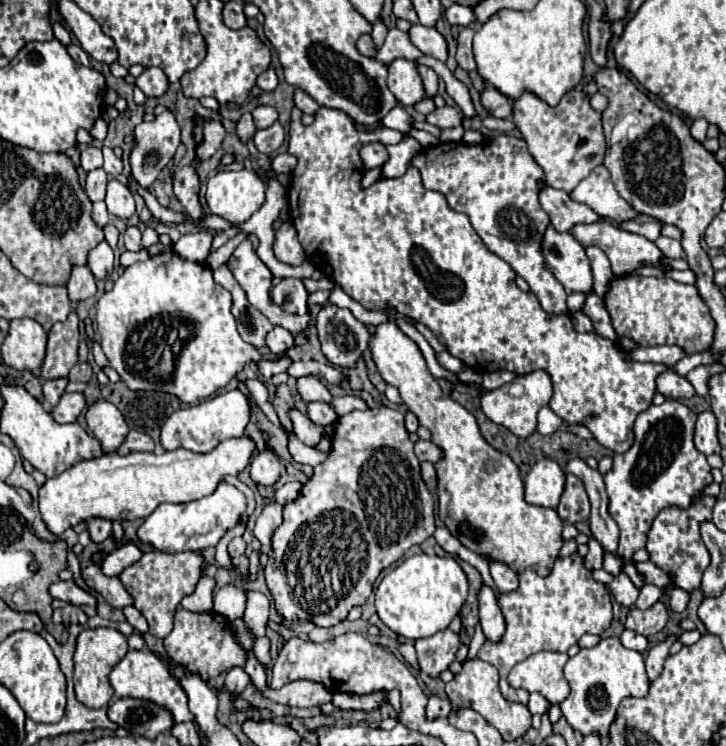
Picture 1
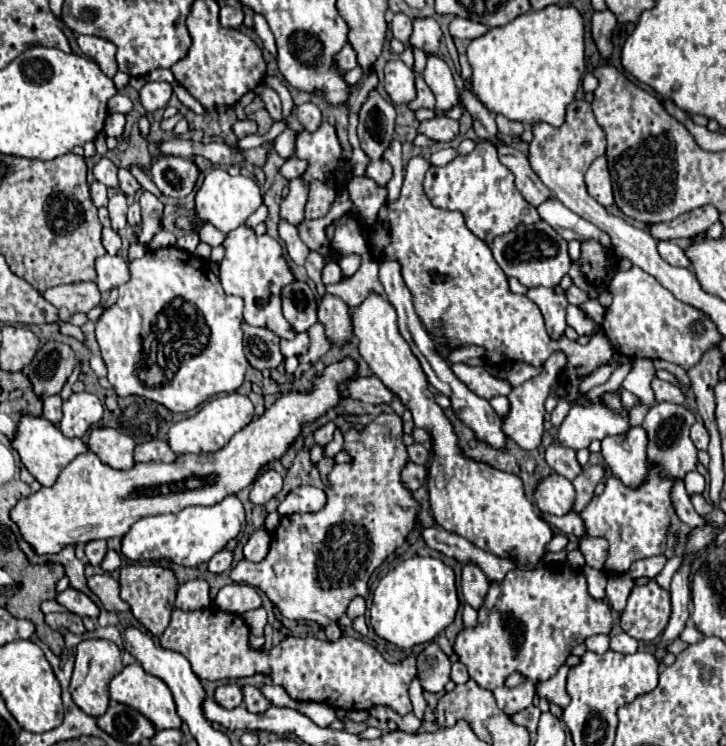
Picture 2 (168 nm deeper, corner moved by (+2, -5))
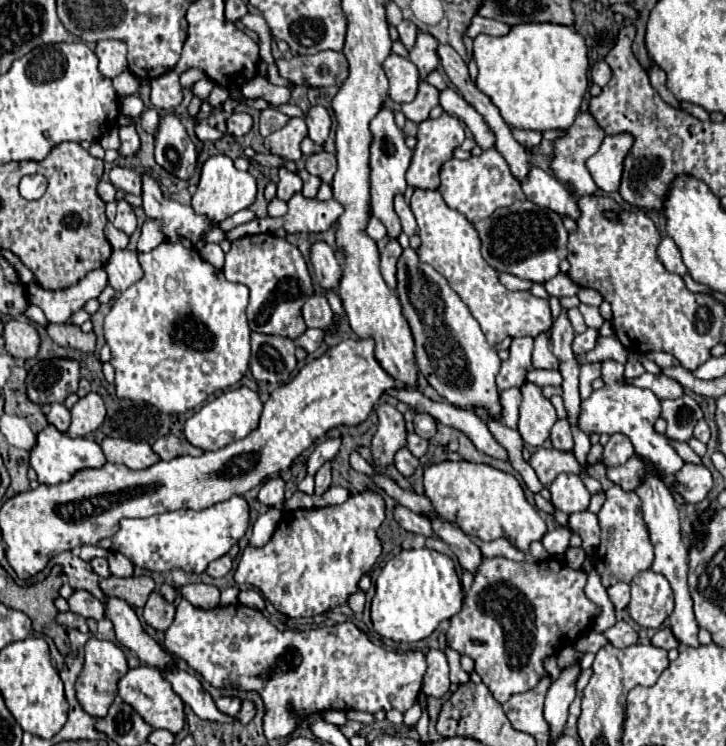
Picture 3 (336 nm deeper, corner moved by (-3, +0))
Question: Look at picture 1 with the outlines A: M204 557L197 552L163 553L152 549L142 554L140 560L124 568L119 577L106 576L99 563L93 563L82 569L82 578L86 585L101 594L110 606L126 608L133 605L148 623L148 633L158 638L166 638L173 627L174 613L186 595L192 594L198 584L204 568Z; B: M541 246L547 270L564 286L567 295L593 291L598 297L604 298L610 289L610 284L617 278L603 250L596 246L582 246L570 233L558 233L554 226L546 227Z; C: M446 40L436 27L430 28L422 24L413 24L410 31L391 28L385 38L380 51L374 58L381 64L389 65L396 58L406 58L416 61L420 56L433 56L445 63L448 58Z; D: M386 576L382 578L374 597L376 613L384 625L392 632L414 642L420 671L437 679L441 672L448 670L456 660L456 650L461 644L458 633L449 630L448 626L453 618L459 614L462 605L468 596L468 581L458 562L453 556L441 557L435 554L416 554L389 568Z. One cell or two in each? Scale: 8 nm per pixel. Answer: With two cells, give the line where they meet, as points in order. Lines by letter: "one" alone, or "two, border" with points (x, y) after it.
A: two, border (119, 576), (119, 580), (131, 597), (133, 604)
B: two, border (585, 247), (584, 251), (591, 269), (593, 290)
C: two, border (407, 31), (409, 39), (422, 55)
D: two, border (447, 628), (441, 629), (432, 635), (420, 637), (414, 642)

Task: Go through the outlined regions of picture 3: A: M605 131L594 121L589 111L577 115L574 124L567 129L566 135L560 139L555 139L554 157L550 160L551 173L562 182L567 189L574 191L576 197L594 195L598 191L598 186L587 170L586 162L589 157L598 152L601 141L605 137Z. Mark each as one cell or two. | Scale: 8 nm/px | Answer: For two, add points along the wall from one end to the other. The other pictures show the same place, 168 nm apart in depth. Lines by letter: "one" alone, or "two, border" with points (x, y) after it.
A: one

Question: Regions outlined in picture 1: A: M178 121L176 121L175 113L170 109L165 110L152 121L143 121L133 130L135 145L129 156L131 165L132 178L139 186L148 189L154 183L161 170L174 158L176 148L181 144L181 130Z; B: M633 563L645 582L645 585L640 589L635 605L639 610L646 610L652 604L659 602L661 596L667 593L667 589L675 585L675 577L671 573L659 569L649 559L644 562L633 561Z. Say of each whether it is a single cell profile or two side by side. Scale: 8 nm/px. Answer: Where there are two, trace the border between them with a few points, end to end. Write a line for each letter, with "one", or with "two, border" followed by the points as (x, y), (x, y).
A: one
B: two, border (668, 573), (668, 583), (665, 587), (655, 584), (645, 585)

